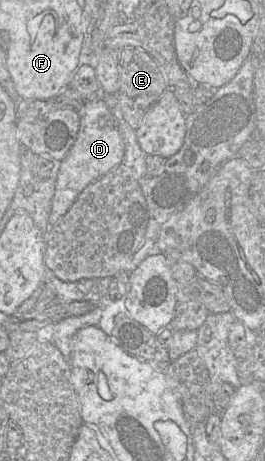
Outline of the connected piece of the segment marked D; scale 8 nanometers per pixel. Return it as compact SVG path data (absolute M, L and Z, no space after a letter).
M98 97L87 100L80 113L80 127L75 143L60 164L55 195L49 217L50 227L56 225L70 210L82 191L91 183L122 163L124 144L117 123L107 105Z

